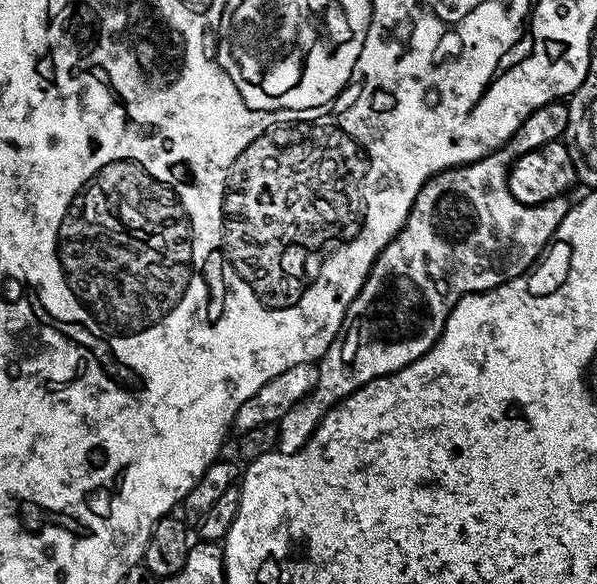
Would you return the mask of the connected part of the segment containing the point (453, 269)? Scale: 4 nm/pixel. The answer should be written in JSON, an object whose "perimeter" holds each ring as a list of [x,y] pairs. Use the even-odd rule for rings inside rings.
{"perimeter":[[[556,100],[545,104],[541,108],[537,108],[524,120],[521,128],[517,128],[517,132],[513,132],[513,136],[509,140],[505,140],[505,144],[501,144],[501,148],[489,152],[485,157],[476,162],[470,162],[464,166],[451,166],[449,169],[435,174],[423,185],[421,192],[417,192],[417,200],[413,204],[413,208],[409,212],[405,224],[399,230],[398,236],[379,253],[377,260],[371,265],[371,271],[365,280],[365,284],[361,288],[361,292],[357,292],[353,304],[349,304],[349,308],[345,312],[345,320],[333,340],[333,344],[327,349],[327,353],[318,359],[317,365],[319,371],[317,372],[315,386],[311,389],[307,397],[302,398],[297,404],[293,404],[293,408],[289,408],[289,412],[285,412],[285,416],[281,416],[281,420],[277,423],[279,428],[278,453],[292,454],[300,450],[302,446],[311,439],[313,432],[321,424],[321,420],[325,415],[327,415],[338,402],[345,400],[353,392],[360,390],[365,384],[369,384],[378,378],[386,378],[388,374],[397,372],[401,368],[413,364],[413,360],[425,356],[425,352],[429,352],[429,348],[433,348],[435,341],[443,334],[445,324],[449,320],[449,312],[466,294],[479,294],[482,290],[497,288],[509,280],[519,278],[523,274],[528,273],[528,271],[538,263],[541,255],[546,251],[552,239],[554,239],[561,220],[565,220],[568,207],[566,205],[559,206],[563,204],[544,204],[542,206],[526,206],[525,204],[521,204],[515,199],[513,192],[509,192],[507,177],[511,171],[511,165],[513,165],[522,154],[528,154],[531,150],[535,150],[537,147],[544,146],[550,142],[558,142],[566,135],[567,125],[569,124],[569,112],[567,108],[568,103],[563,100]]]}

